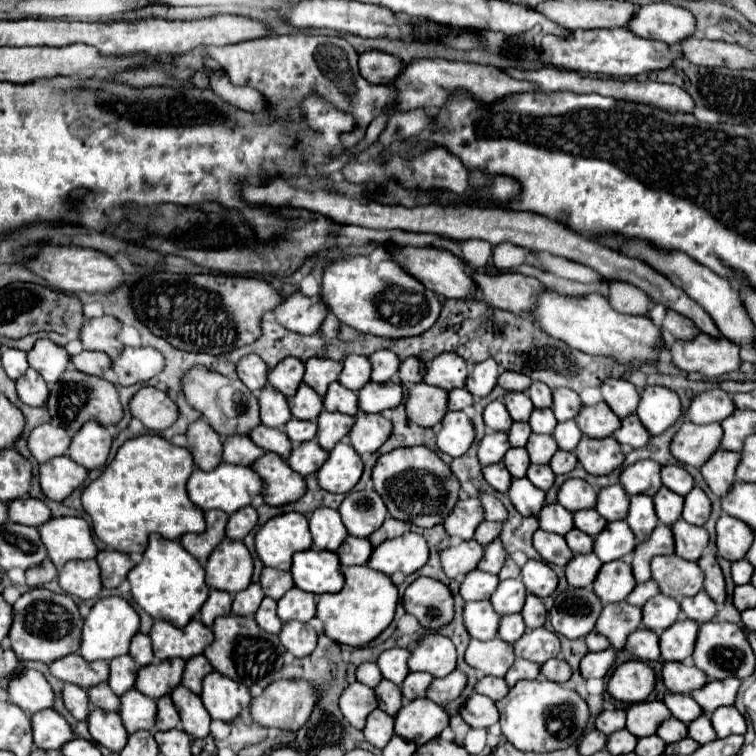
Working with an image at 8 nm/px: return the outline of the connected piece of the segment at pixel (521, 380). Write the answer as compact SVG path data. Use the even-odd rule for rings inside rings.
M504 370L498 376L498 386L502 386L504 390L516 390L516 392L524 392L526 386L530 386L530 378L526 378L526 374L518 374L514 370Z

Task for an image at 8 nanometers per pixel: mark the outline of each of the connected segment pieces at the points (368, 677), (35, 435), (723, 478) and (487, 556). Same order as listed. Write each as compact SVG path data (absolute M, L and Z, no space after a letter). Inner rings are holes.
M364 662L356 668L356 680L370 686L370 688L374 688L382 680L382 674L380 674L380 670L374 662Z
M40 424L28 436L28 450L30 454L42 464L54 456L66 454L70 444L70 436L66 430L54 424Z
M716 450L700 468L702 478L710 486L710 490L716 496L722 496L730 490L730 486L736 482L734 478L734 466L738 464L738 452L726 452Z
M496 538L488 546L484 546L484 556L482 562L478 562L478 570L488 572L488 574L498 574L506 558L506 550L500 548L500 540Z

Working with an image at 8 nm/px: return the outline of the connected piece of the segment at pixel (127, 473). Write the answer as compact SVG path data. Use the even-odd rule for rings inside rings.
M158 434L126 440L102 476L82 490L82 506L92 518L96 538L118 552L132 554L146 548L146 538L152 532L168 540L178 540L186 532L202 532L206 528L204 512L186 494L186 480L192 470L192 454Z

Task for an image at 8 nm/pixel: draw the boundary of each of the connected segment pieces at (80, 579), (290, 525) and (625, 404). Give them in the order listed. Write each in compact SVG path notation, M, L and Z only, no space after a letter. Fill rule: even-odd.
M72 560L72 562L66 562L58 570L58 584L66 594L78 596L82 600L90 600L102 588L100 568L98 568L96 560Z
M286 512L270 518L256 532L256 552L264 566L288 570L292 554L312 546L308 520L298 512Z
M606 378L600 384L600 392L602 392L604 402L620 418L624 418L624 414L634 412L638 406L638 398L640 398L638 388L626 380L622 380L622 378Z

